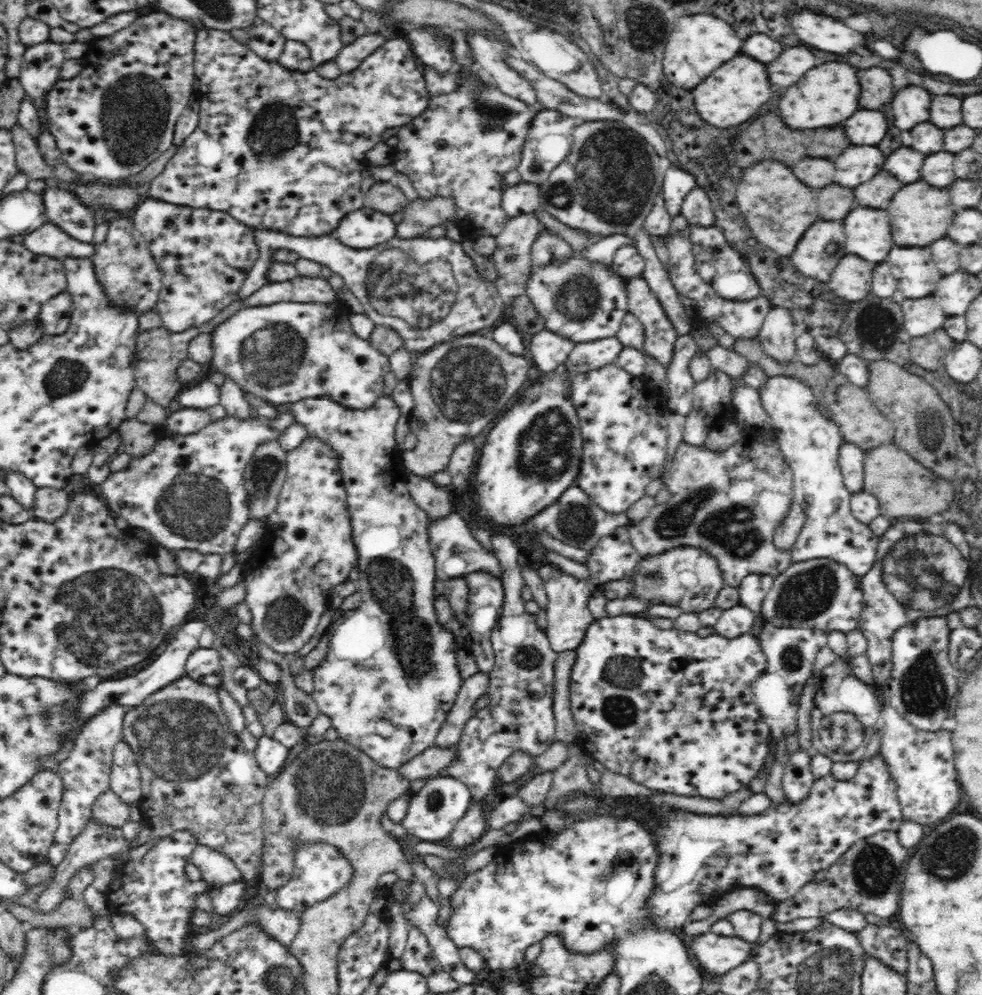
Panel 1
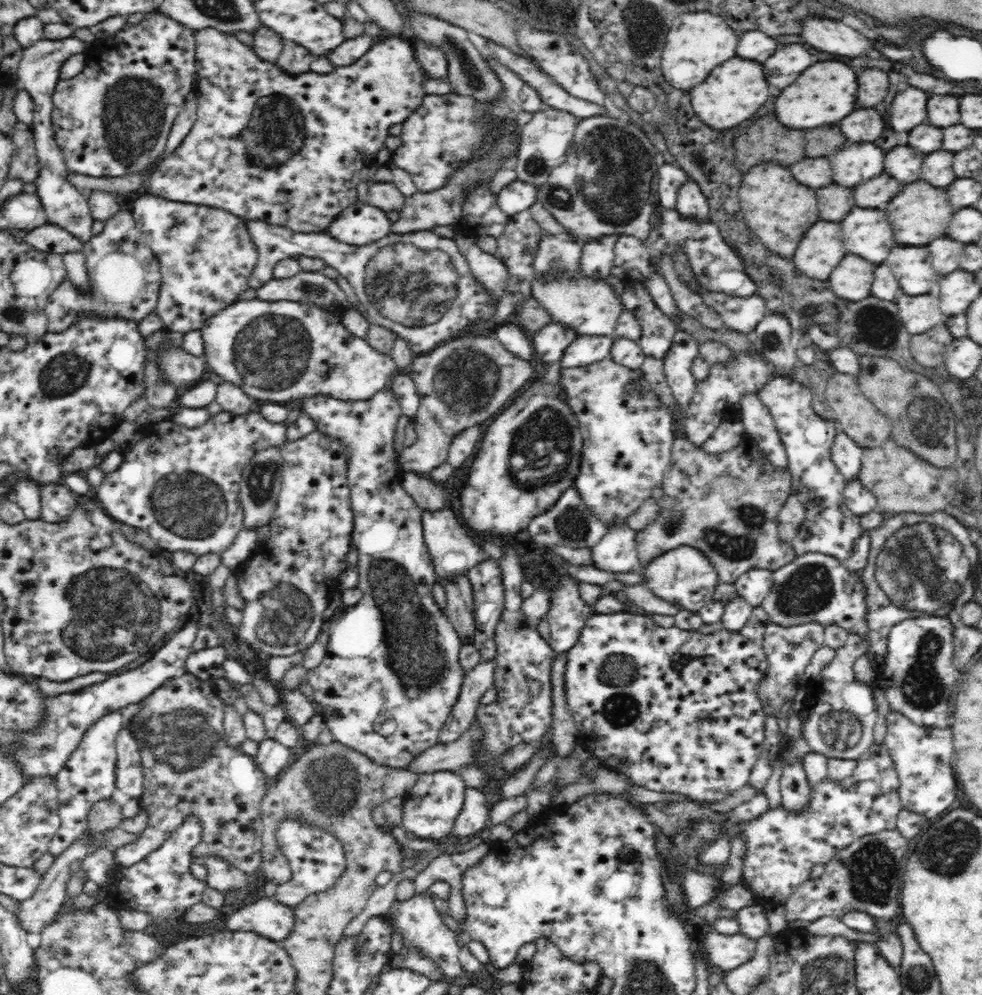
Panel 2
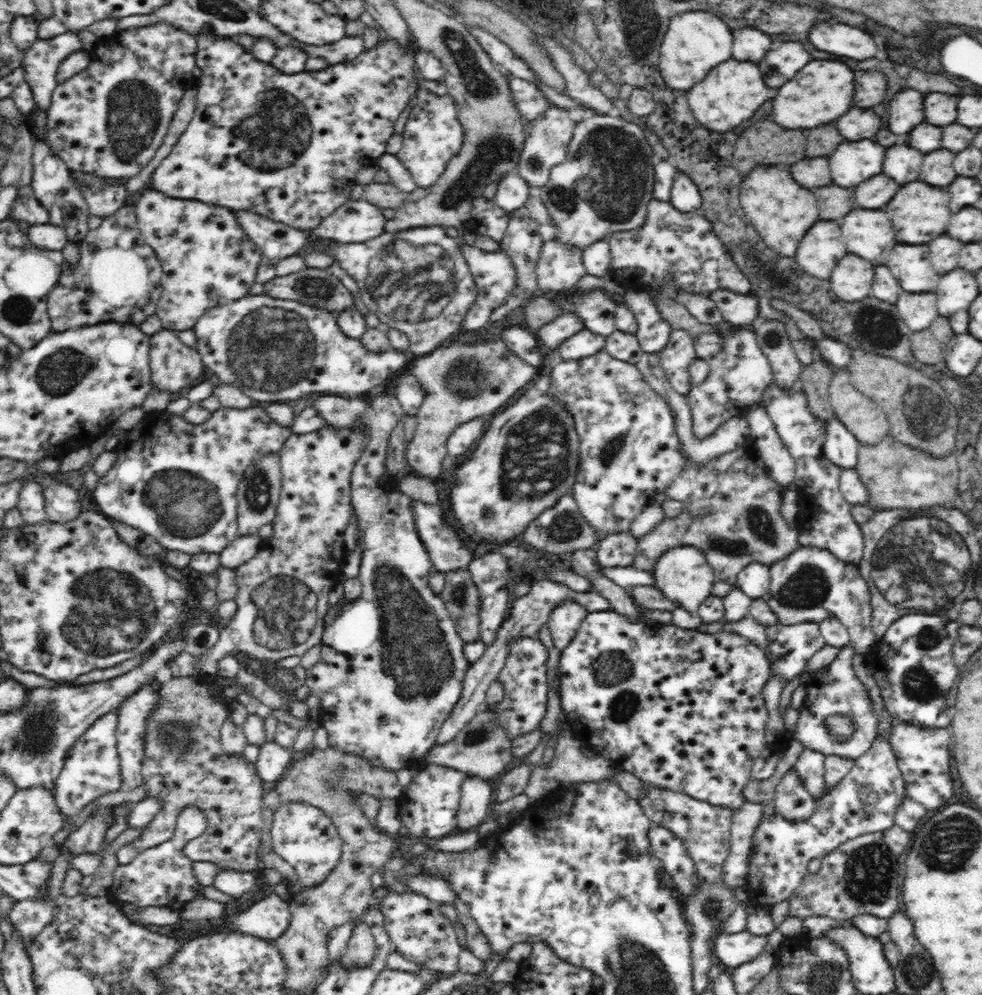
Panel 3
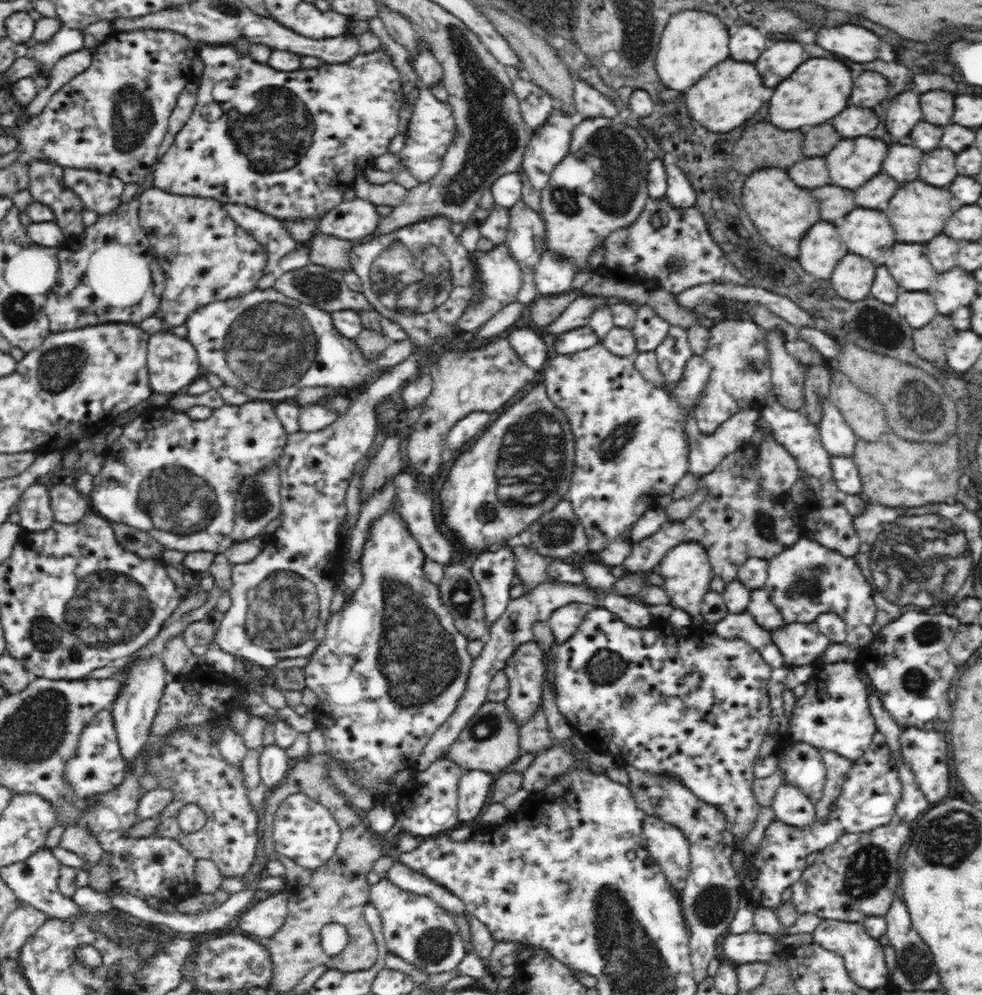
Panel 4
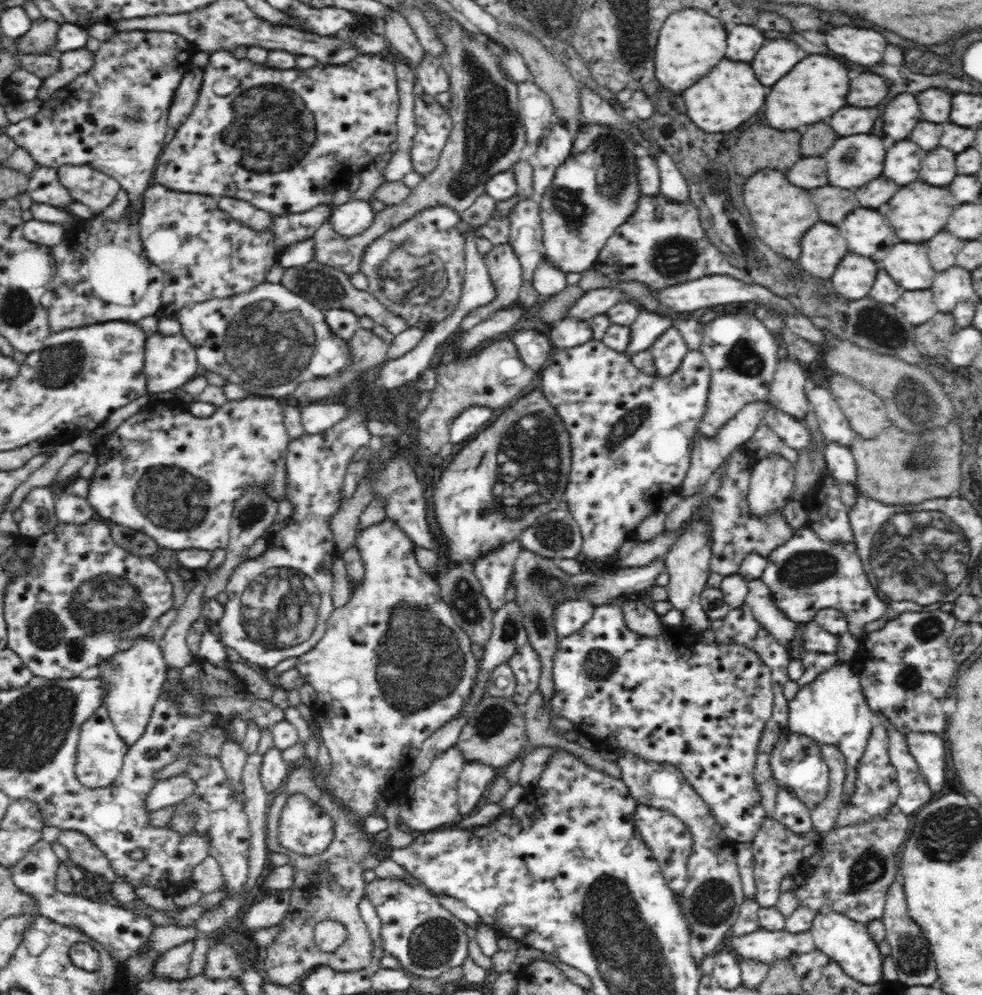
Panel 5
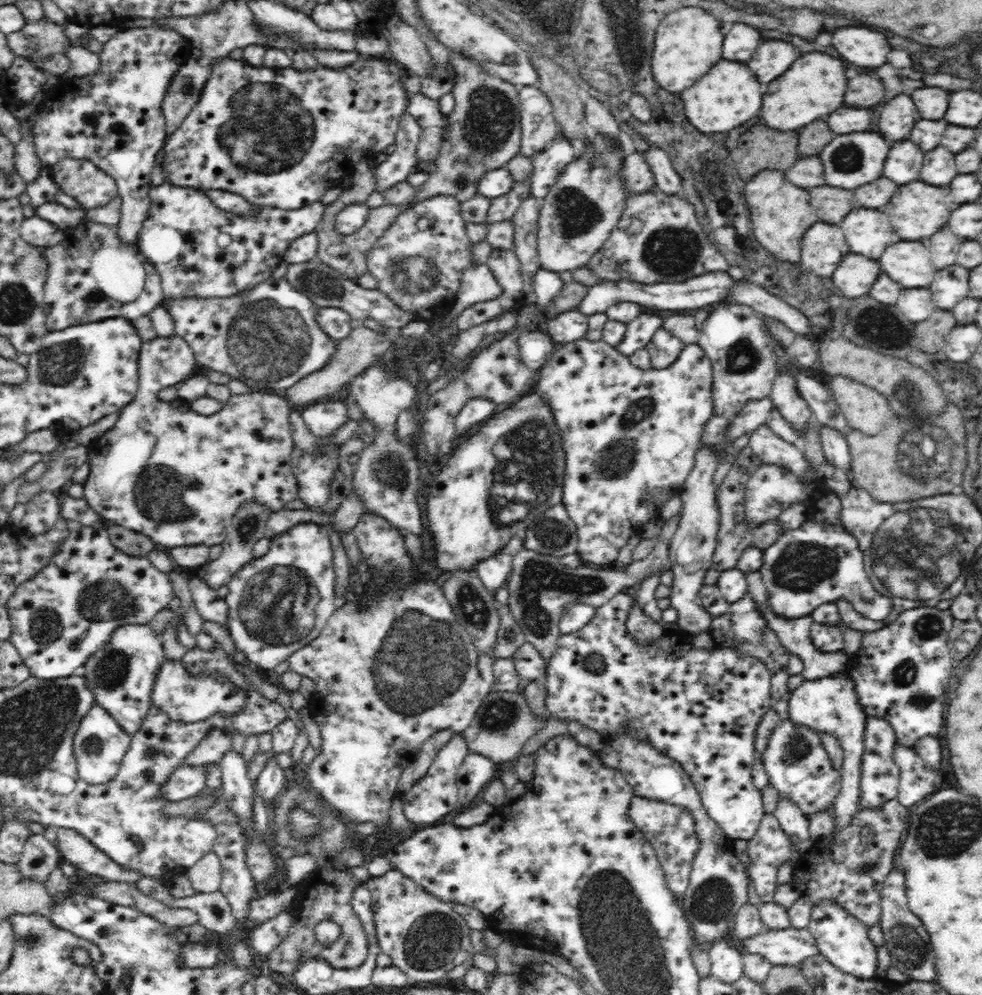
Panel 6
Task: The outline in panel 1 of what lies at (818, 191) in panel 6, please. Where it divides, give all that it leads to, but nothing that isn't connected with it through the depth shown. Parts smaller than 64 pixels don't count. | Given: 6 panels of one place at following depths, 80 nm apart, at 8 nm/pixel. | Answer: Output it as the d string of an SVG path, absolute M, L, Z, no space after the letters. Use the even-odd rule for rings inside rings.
M838 184L818 190L818 214L822 220L842 220L854 208L854 192Z

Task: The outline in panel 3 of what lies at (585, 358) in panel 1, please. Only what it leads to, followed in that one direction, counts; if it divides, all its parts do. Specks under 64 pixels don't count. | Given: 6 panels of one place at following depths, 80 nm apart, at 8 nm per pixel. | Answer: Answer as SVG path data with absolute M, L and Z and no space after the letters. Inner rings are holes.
M583 328L574 336L568 337L568 340L560 344L557 350L563 361L580 360L604 351L606 339L605 336Z

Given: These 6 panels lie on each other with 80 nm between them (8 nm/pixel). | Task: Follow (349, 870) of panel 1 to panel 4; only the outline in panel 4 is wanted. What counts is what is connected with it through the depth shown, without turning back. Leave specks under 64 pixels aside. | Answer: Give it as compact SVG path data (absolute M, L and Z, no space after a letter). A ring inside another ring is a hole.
M298 793L288 796L276 810L276 818L272 822L272 842L274 850L288 862L312 872L329 860L342 843L342 838L340 825L332 813L323 804Z

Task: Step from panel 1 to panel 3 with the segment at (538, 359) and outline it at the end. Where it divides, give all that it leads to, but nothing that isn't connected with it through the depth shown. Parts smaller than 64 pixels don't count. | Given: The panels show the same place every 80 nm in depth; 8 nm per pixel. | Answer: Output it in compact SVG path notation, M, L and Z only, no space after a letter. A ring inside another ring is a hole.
M559 315L534 334L536 339L538 339L542 352L545 354L557 349L560 344L568 340L568 337L574 336L582 329L582 321L578 317L574 317L574 315Z

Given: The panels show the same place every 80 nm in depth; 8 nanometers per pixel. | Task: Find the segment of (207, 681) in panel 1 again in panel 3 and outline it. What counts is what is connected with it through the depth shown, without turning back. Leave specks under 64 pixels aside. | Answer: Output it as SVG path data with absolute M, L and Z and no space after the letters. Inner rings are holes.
M322 427L316 432L303 435L290 434L284 446L278 450L281 460L282 489L275 520L272 520L274 534L267 540L274 540L274 548L264 548L235 569L238 594L238 612L234 620L219 630L220 638L208 652L196 656L200 674L207 678L217 678L217 664L230 652L240 650L258 660L276 660L288 656L302 656L312 646L320 644L324 633L324 616L328 610L328 593L334 590L341 577L348 552L344 546L344 534L353 516L351 504L350 472L356 458L366 444L360 429L332 429Z

